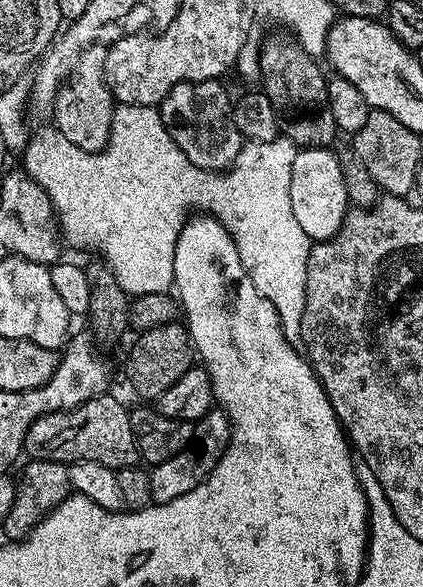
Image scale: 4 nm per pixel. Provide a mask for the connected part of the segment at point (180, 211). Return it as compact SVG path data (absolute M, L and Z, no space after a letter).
M119 105L112 116L110 139L106 141L106 147L97 152L76 148L76 144L72 144L72 140L64 137L57 128L49 129L44 131L43 134L36 135L35 133L29 139L24 153L24 159L26 159L24 169L29 178L36 180L36 184L40 184L40 188L46 190L51 204L54 205L54 212L58 216L61 241L67 247L75 246L78 250L95 250L98 253L95 255L112 270L112 276L116 276L116 280L120 280L120 288L124 288L127 296L164 294L174 285L174 252L176 250L176 240L180 236L182 226L188 220L186 210L190 210L195 206L198 209L195 211L205 212L209 217L218 219L220 225L232 236L232 240L240 252L240 264L244 264L252 284L256 284L256 292L260 292L260 296L264 296L270 301L272 308L276 308L276 316L280 320L284 336L290 342L297 343L299 341L300 320L304 316L304 300L306 299L306 265L308 264L312 239L304 232L304 228L300 228L299 222L296 221L296 215L292 212L292 192L290 191L292 188L292 164L299 152L299 147L295 146L292 140L279 136L273 138L270 142L246 142L233 164L219 172L217 170L196 168L196 164L192 164L192 160L188 160L188 156L184 156L184 152L180 152L180 148L176 148L172 136L168 136L168 132L164 128L161 113L153 106Z

